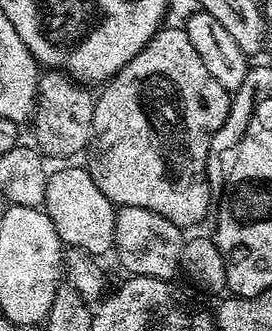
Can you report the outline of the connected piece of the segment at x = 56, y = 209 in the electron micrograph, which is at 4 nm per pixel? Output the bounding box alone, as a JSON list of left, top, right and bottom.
[42,167,116,257]

